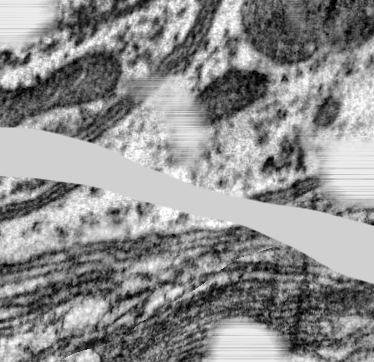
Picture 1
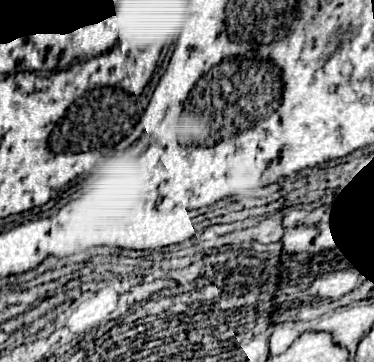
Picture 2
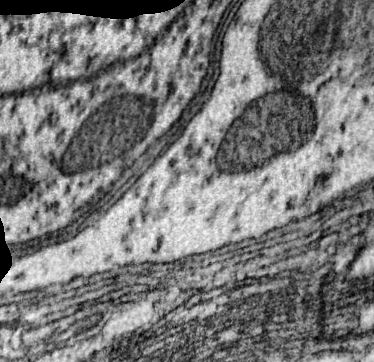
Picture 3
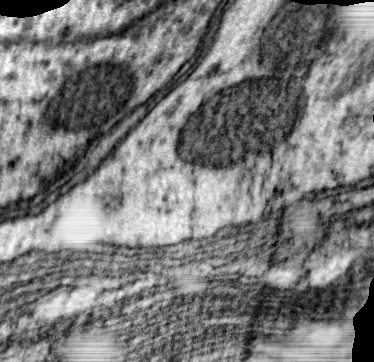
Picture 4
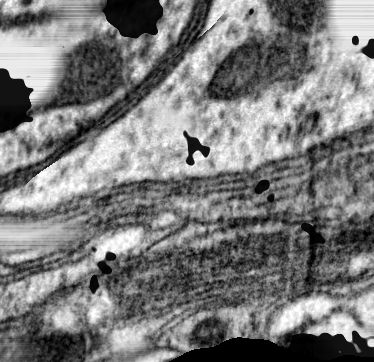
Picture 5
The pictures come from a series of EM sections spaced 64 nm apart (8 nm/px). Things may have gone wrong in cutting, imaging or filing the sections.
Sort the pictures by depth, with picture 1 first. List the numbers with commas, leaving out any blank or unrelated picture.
1, 5, 3, 2, 4

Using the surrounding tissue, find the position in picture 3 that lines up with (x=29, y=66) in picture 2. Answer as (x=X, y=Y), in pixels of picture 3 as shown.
(x=59, y=73)

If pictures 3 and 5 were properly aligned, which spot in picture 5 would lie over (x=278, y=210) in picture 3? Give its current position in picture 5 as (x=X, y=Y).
(x=271, y=141)

